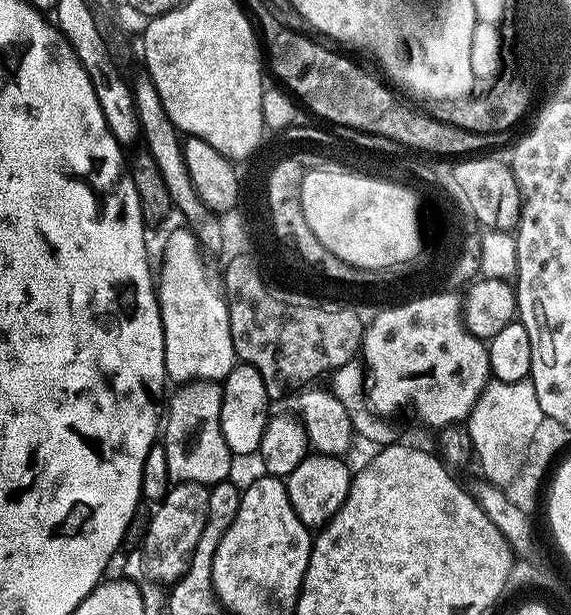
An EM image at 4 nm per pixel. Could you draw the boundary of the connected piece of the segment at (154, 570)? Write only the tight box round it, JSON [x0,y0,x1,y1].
[141,483,210,586]

